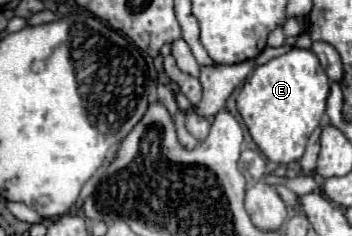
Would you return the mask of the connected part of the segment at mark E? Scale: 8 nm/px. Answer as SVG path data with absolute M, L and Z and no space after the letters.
M293 47L281 57L259 65L237 97L237 111L243 117L253 141L273 163L293 163L305 153L309 135L325 117L325 103L331 81L313 51Z

